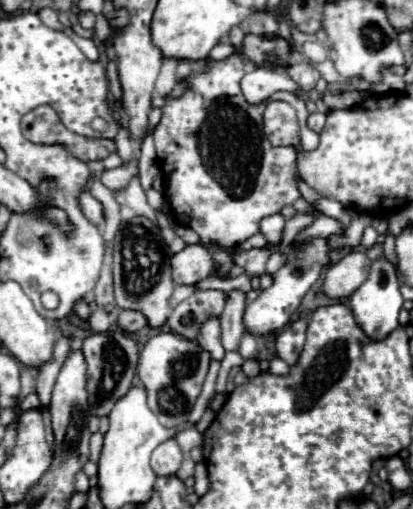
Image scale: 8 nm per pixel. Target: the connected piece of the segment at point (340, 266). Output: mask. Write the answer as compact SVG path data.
M350 252L332 264L324 276L324 294L328 298L350 298L352 292L368 278L368 256Z

